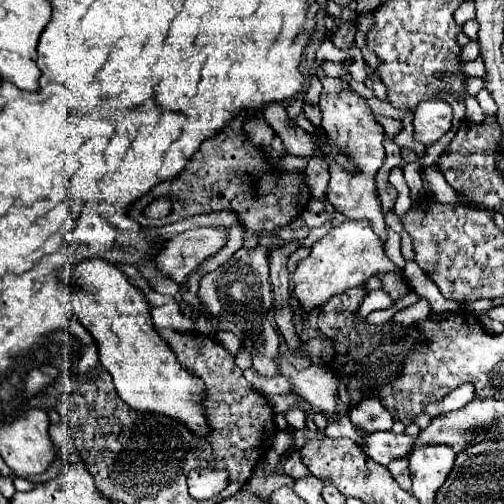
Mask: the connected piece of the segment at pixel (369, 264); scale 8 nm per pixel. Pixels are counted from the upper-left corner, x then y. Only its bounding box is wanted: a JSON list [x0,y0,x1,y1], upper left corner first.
[292,220,402,312]

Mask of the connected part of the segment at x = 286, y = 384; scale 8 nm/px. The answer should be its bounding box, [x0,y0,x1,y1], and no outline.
[243,368,292,396]

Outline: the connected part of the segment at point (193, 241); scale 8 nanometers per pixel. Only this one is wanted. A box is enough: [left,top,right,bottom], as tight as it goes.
[156,228,230,284]

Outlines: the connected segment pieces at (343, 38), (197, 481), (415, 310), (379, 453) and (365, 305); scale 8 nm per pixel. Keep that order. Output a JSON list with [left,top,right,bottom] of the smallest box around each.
[[332,20,356,50],[188,468,228,500],[394,298,430,326],[364,432,416,466],[358,291,391,318]]

